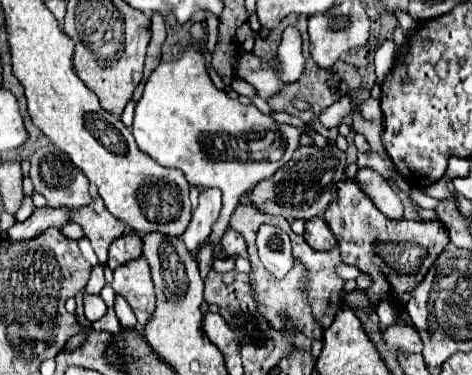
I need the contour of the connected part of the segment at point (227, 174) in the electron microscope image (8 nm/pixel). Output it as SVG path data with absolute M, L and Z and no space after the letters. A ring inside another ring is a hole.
M194 23L190 27L192 43L184 49L182 57L172 63L160 63L154 69L154 73L150 75L144 87L144 95L136 105L132 133L138 147L144 153L148 153L152 159L156 159L156 163L164 167L180 169L188 179L188 183L194 187L218 187L224 193L222 213L218 221L212 225L212 233L208 237L214 257L224 259L220 239L228 229L230 215L238 207L242 193L250 191L256 183L260 183L262 179L276 173L276 169L286 165L292 153L300 147L300 137L314 129L310 127L310 123L306 123L304 127L276 123L272 117L260 113L252 103L244 105L238 99L228 97L226 91L216 89L216 85L208 77L206 59L200 49L200 41L204 33L206 33L204 25ZM262 131L280 131L280 135L284 137L284 153L278 161L236 161L236 159L220 161L214 159L204 147L204 137L210 135L220 135L220 133L240 135L240 133L262 133Z

